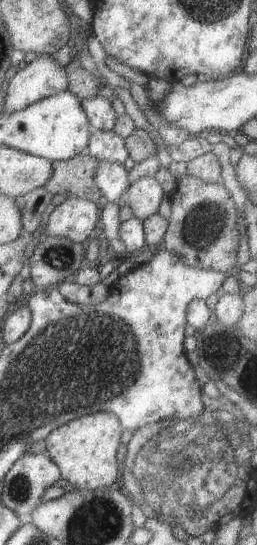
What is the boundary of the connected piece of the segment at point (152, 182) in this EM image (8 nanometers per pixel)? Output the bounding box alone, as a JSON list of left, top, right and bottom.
[126,177,165,221]

